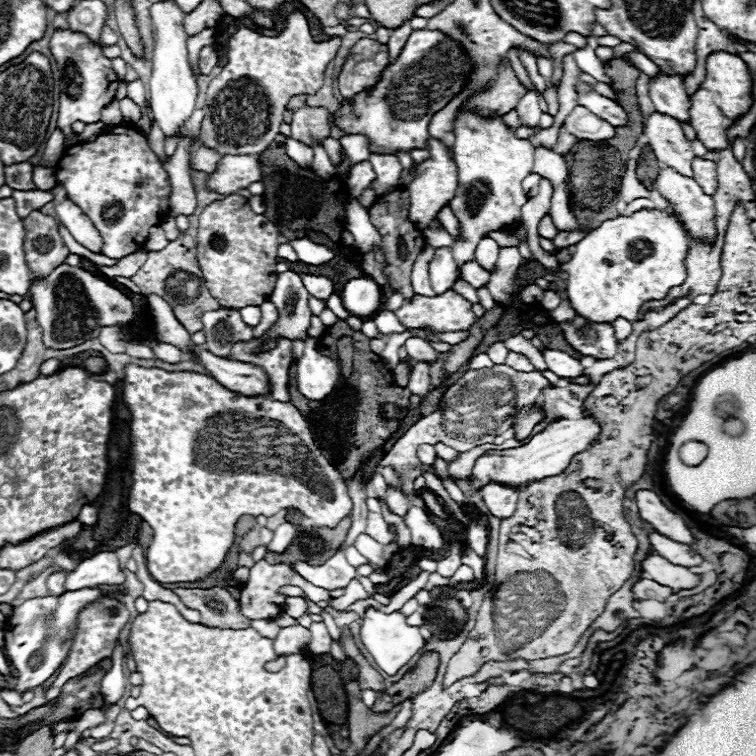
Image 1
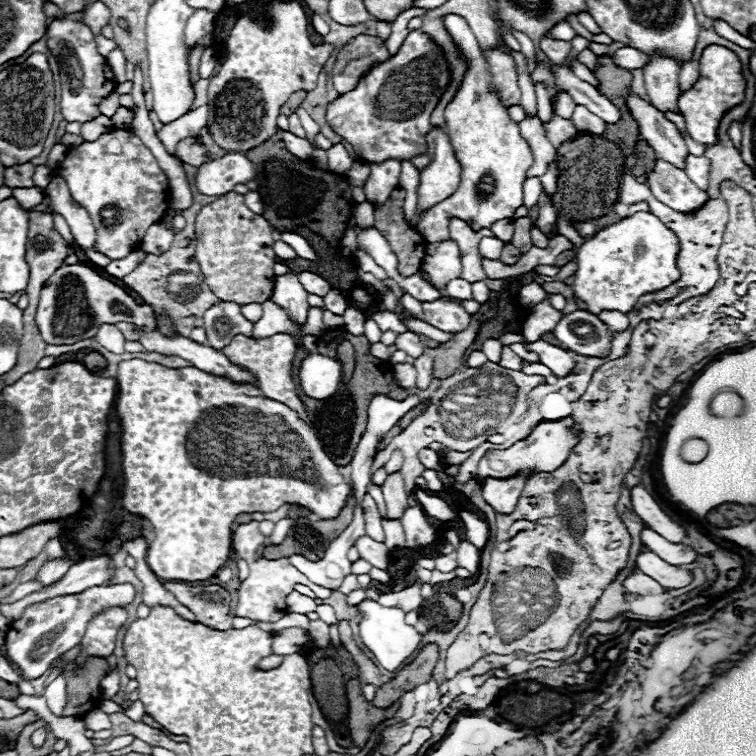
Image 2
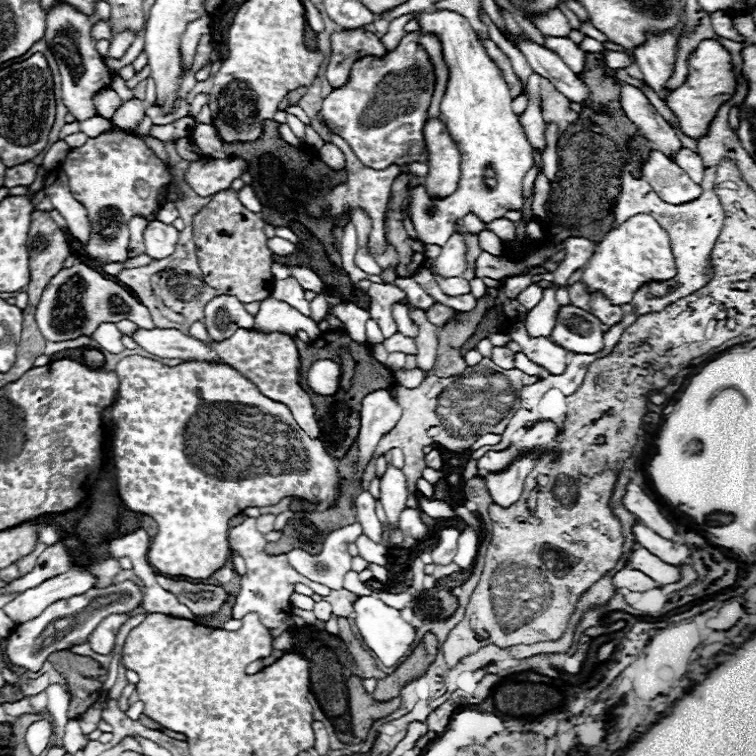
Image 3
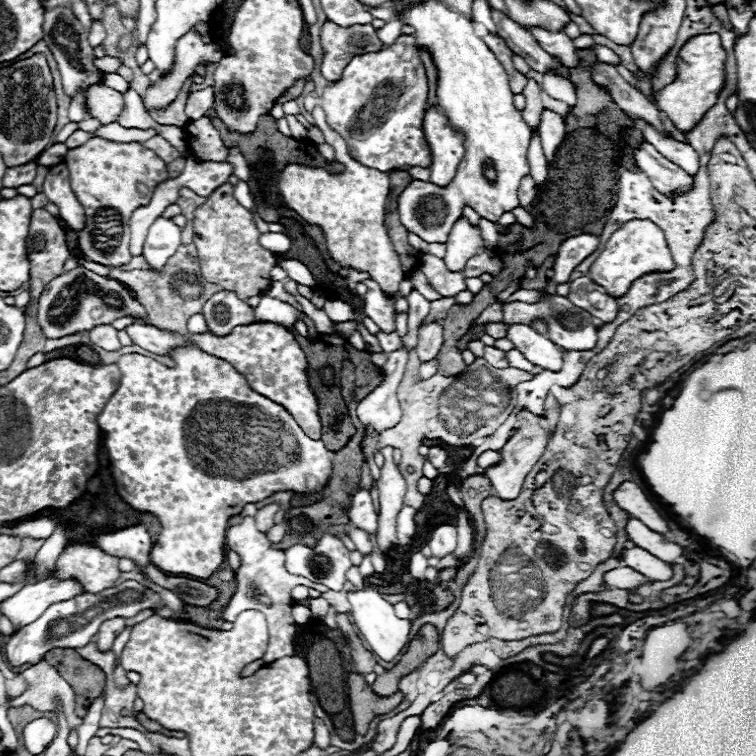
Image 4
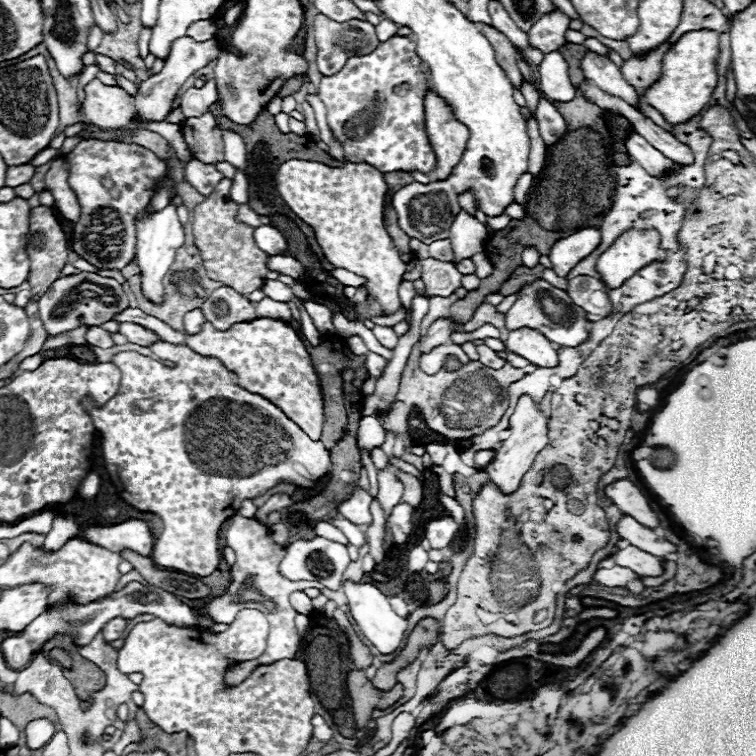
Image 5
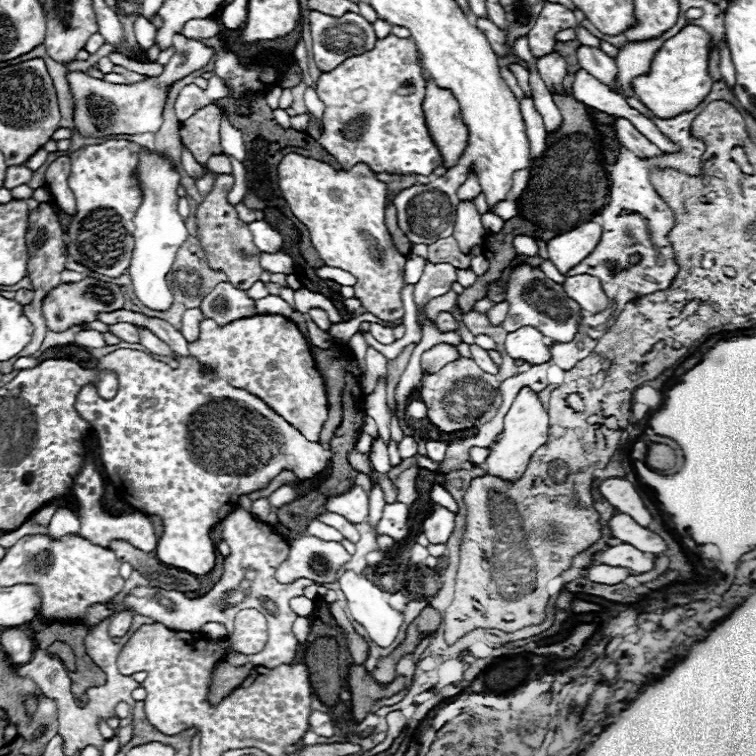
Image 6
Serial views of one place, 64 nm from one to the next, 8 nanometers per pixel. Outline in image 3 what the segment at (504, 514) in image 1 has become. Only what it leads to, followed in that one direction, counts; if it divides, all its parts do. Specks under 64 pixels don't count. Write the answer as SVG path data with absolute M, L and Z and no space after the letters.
M526 456L522 460L516 460L506 472L500 474L488 474L486 476L486 488L492 496L492 502L496 502L502 508L512 506L518 502L522 490L524 490L524 480L534 468L536 460L532 456Z

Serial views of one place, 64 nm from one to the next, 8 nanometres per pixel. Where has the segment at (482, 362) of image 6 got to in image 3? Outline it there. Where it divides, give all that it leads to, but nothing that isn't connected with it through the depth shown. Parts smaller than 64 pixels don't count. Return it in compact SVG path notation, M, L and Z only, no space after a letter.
M506 346L494 348L494 352L492 352L492 362L494 362L496 366L500 366L500 368L510 370L510 368L514 366L514 352L512 352L510 348L506 348Z

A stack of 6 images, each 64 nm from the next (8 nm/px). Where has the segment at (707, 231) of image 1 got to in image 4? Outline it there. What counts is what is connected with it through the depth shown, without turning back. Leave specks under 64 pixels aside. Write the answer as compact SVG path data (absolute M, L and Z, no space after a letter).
M642 144L640 150L634 152L638 168L652 180L654 188L664 196L672 196L674 192L690 192L694 182L692 178L674 162L664 158L652 144Z

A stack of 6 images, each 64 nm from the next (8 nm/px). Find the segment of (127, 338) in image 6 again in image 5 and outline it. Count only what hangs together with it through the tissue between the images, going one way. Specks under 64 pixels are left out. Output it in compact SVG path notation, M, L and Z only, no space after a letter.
M132 322L120 324L120 330L118 332L124 334L128 338L128 342L138 344L138 346L148 346L148 344L154 344L154 342L160 342L162 340L156 332L144 328L140 324L132 324Z

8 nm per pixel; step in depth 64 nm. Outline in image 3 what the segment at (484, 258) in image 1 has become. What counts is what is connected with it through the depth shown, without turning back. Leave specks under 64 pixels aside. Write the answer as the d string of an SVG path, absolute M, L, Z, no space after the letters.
M484 230L484 232L480 232L480 248L492 256L500 256L504 250L504 242L496 234Z

